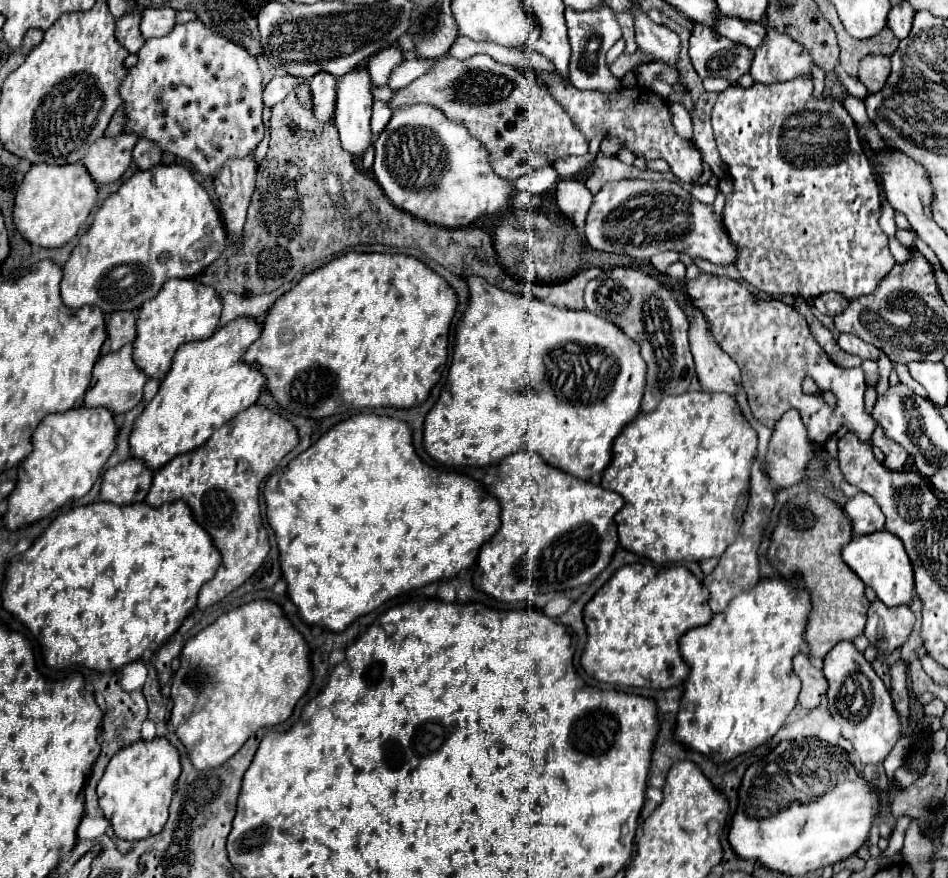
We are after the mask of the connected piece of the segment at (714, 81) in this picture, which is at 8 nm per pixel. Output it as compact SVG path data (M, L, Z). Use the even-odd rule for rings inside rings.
M706 78L704 80L704 88L706 92L722 92L726 90L728 86L732 86L728 80L722 80L722 78Z

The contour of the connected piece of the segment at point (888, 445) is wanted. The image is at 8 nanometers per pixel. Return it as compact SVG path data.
M880 426L876 428L874 432L874 440L872 440L874 446L878 446L882 452L884 452L884 466L892 472L898 472L904 468L906 464L906 458L908 458L908 452L900 446L900 444L894 444L890 438L884 436L884 432L880 430Z

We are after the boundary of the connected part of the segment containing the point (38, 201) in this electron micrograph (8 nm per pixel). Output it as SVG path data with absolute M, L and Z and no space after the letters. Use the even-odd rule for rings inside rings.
M80 162L66 166L32 166L16 192L14 224L30 244L40 248L60 248L76 236L78 228L92 212L96 196L96 184Z

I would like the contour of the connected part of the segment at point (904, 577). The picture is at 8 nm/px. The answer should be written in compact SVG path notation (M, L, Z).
M880 530L864 536L854 536L848 544L842 546L842 560L860 576L866 586L876 592L878 600L882 600L888 608L910 604L914 596L914 572L902 540L892 532Z

